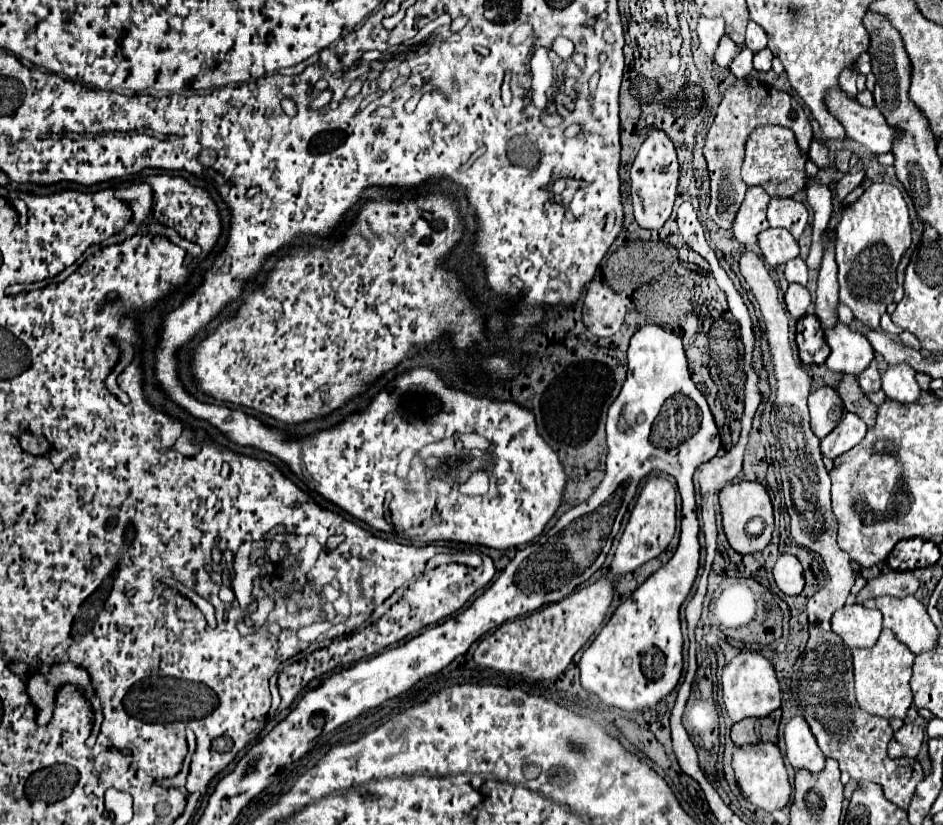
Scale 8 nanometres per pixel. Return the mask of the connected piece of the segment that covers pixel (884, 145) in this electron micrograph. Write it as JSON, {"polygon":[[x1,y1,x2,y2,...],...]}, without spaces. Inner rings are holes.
{"polygon":[[840,89,828,93,826,101,830,113,836,113,838,121,844,125,846,137,860,141,860,145,874,155,892,153,894,143,900,137,900,129,888,125,880,109,866,109]]}

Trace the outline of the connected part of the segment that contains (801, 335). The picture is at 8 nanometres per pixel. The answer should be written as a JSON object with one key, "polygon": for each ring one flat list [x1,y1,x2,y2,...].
{"polygon":[[804,315,798,319,796,325,796,345,802,363,806,365,824,365,830,347,824,341,824,331,816,315]]}

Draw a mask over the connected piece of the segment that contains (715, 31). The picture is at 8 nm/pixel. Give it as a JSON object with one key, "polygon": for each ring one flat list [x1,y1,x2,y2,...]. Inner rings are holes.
{"polygon":[[700,17,698,21,698,37,700,37,700,45,704,49,704,53,708,57,714,57,714,51,718,49,718,43,724,35,724,21,718,19,708,19,708,17]]}

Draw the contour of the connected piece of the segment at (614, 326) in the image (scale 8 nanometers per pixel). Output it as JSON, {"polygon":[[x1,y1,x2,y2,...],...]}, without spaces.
{"polygon":[[596,277,584,295,584,325,592,335,614,335,626,315,626,305,620,293,614,293,600,277]]}

